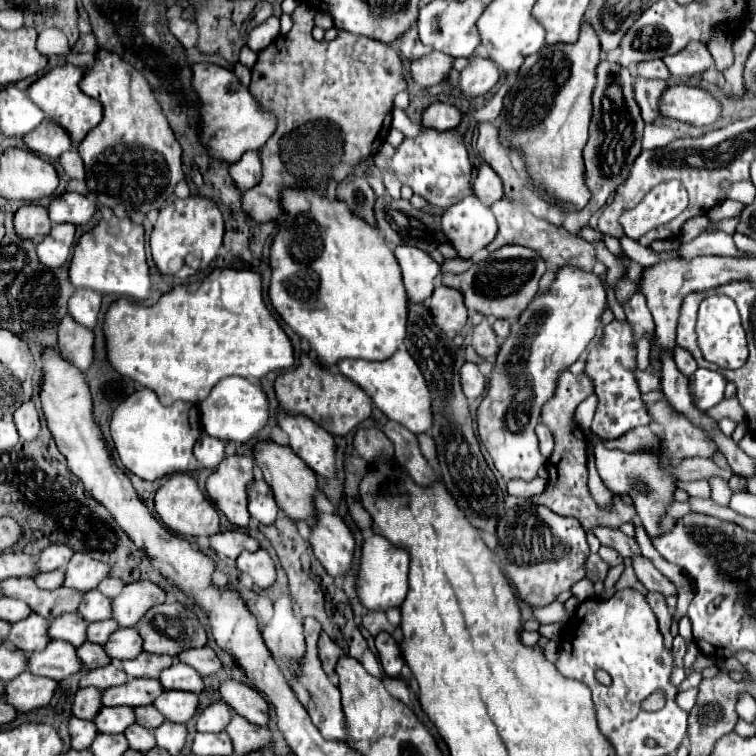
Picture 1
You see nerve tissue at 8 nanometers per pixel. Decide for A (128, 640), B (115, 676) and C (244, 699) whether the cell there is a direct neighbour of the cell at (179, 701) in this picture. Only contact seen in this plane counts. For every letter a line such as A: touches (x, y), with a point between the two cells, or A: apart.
A: apart
B: apart
C: apart

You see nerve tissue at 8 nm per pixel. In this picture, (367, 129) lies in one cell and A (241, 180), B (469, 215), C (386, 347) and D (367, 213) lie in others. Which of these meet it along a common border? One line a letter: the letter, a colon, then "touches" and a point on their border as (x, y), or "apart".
A: touches (261, 173)
B: apart
C: touches (297, 189)
D: touches (345, 178)

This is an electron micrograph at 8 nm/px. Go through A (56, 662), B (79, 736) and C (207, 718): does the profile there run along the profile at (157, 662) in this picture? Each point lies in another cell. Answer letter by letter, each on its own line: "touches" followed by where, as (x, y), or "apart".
A: apart
B: apart
C: apart

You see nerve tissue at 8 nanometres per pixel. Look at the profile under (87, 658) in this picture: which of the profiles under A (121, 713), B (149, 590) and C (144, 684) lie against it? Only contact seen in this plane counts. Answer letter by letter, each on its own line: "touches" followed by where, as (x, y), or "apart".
A: apart
B: apart
C: apart

